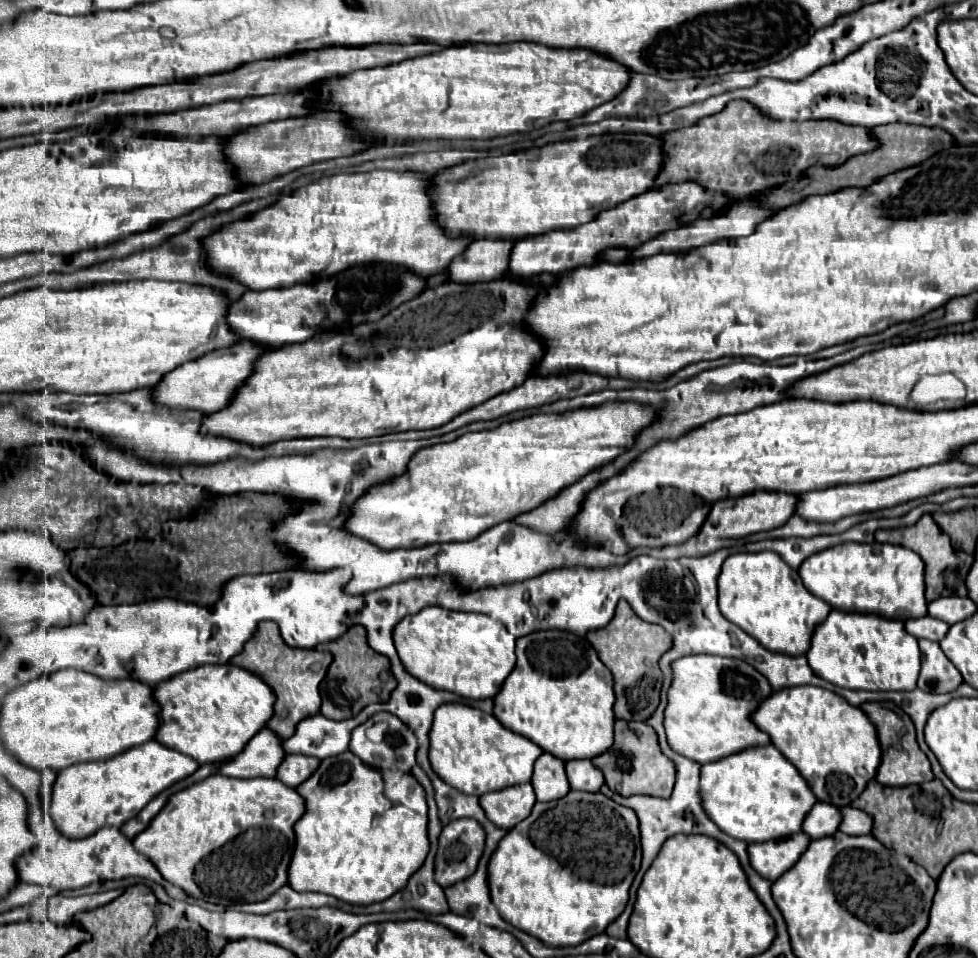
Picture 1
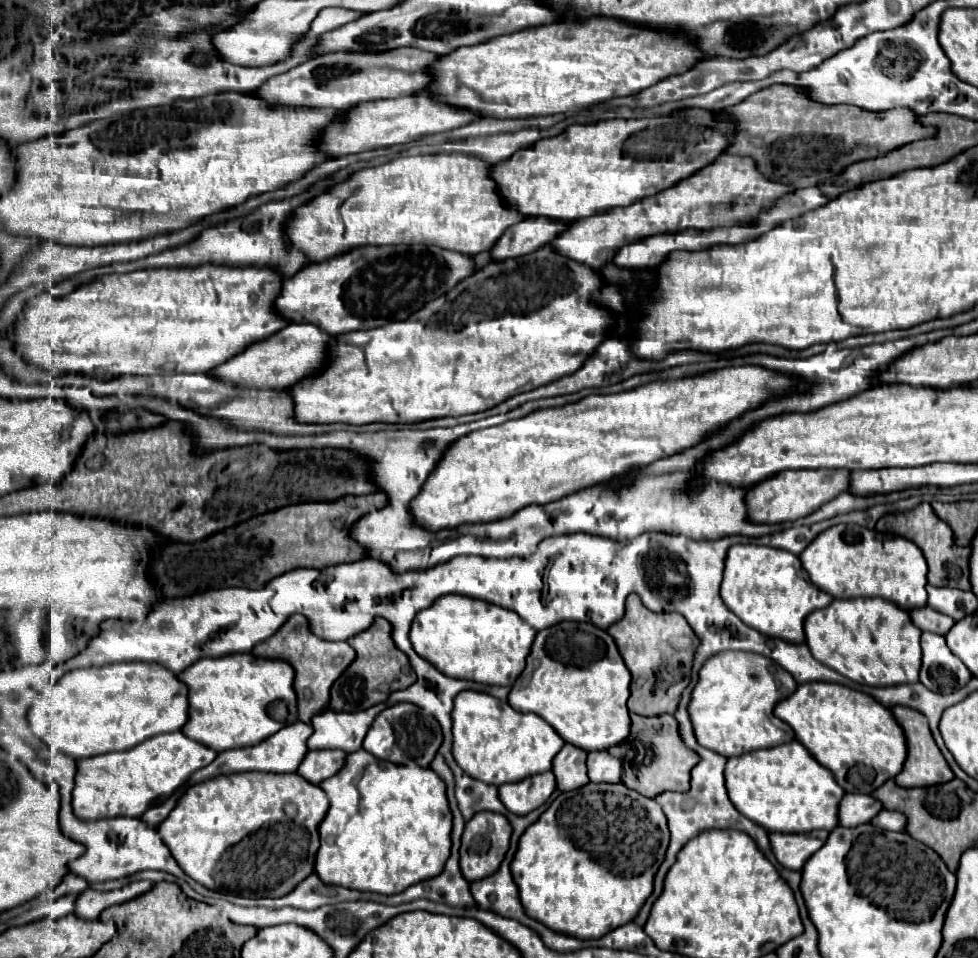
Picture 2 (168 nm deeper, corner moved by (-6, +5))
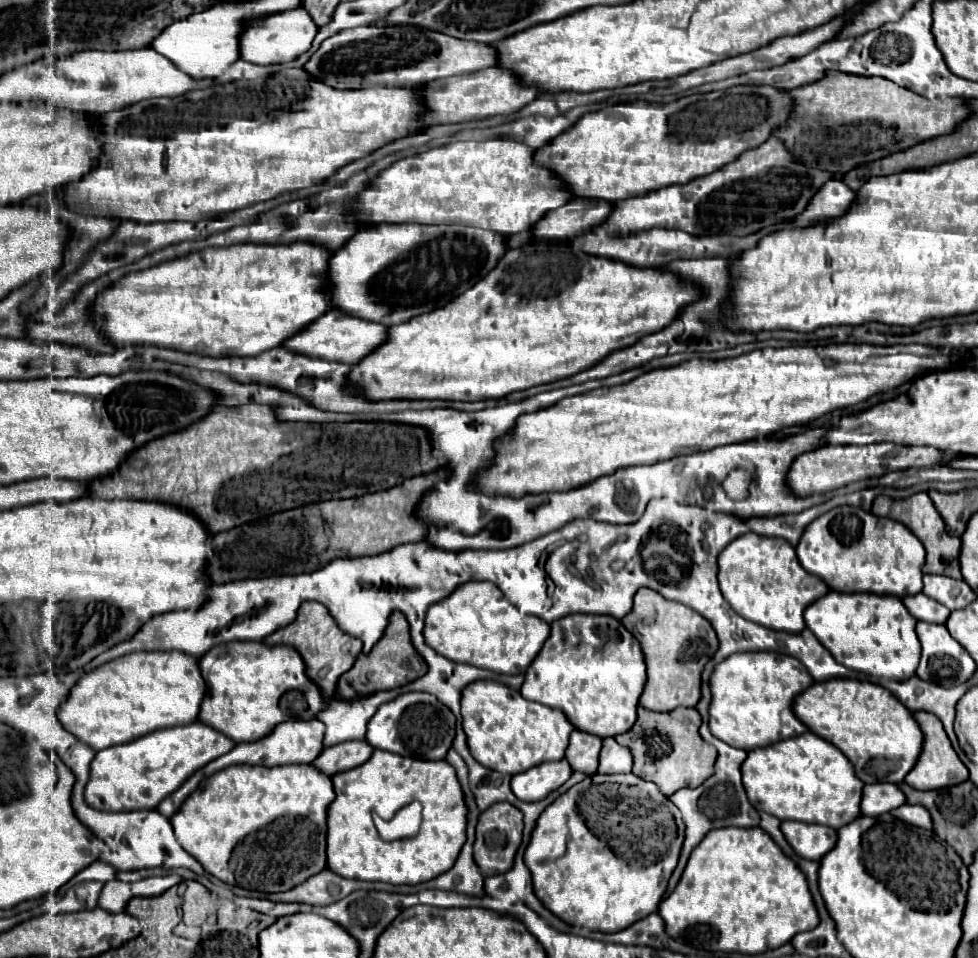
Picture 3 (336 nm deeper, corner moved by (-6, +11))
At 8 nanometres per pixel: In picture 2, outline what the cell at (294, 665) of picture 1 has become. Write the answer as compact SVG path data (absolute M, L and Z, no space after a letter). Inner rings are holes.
M291 615L269 639L261 641L251 651L255 657L263 659L281 659L287 661L295 669L295 681L293 689L297 693L297 713L299 721L309 723L313 715L321 713L329 705L329 689L333 681L347 669L347 665L353 661L355 651L347 643L329 643L325 639L319 639L309 633L305 625L305 617Z

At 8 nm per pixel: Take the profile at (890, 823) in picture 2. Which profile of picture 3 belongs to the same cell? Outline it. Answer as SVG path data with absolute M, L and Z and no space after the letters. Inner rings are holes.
M901 805L891 813L897 815L897 819L905 819L905 823L909 823L909 825L915 825L921 829L933 829L929 809L925 809L921 805Z

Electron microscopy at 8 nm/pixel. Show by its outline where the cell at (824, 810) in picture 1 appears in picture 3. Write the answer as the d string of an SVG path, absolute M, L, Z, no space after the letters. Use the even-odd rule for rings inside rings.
M877 783L877 785L867 785L863 791L863 801L861 801L861 811L863 815L877 817L883 813L889 813L897 807L907 803L905 793L893 785L893 783Z

